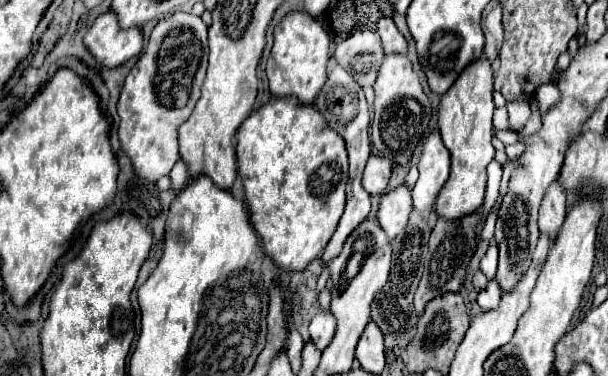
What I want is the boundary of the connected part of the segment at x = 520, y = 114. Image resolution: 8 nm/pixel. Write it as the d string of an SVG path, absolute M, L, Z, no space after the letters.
M507 101L507 111L509 111L509 123L511 129L519 129L527 123L531 117L531 109L527 101Z

